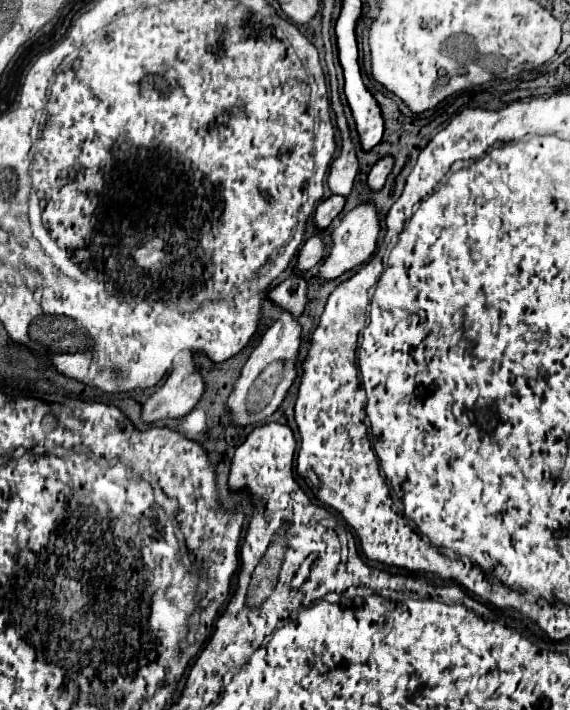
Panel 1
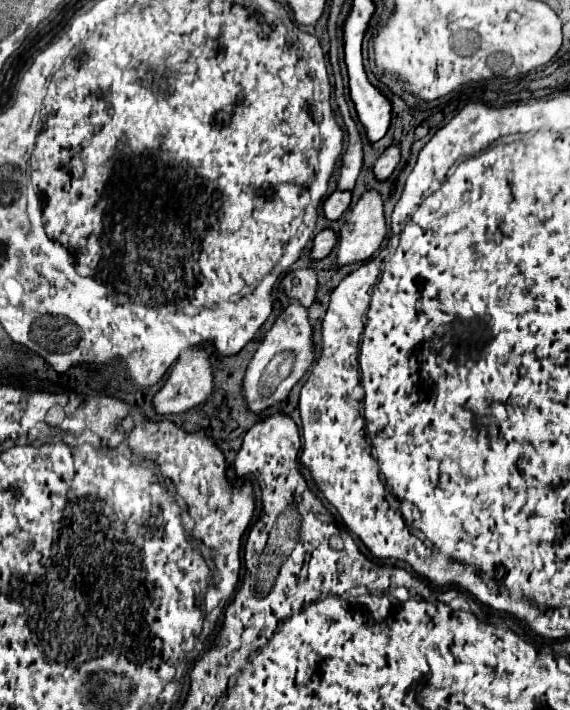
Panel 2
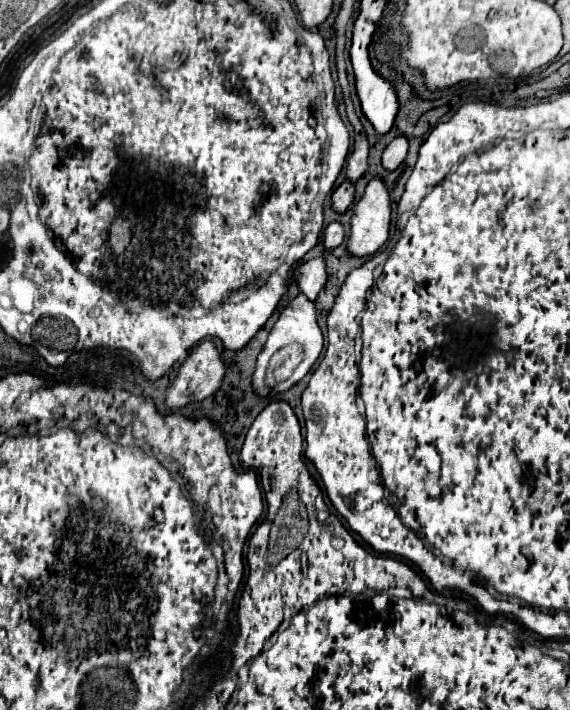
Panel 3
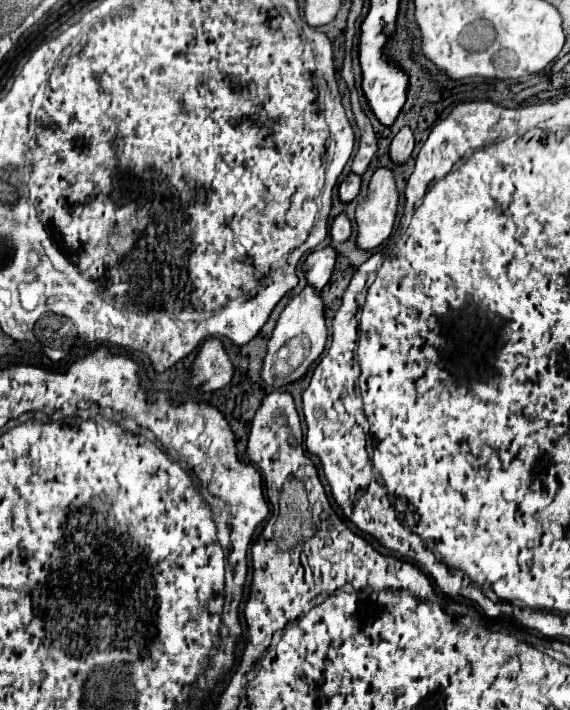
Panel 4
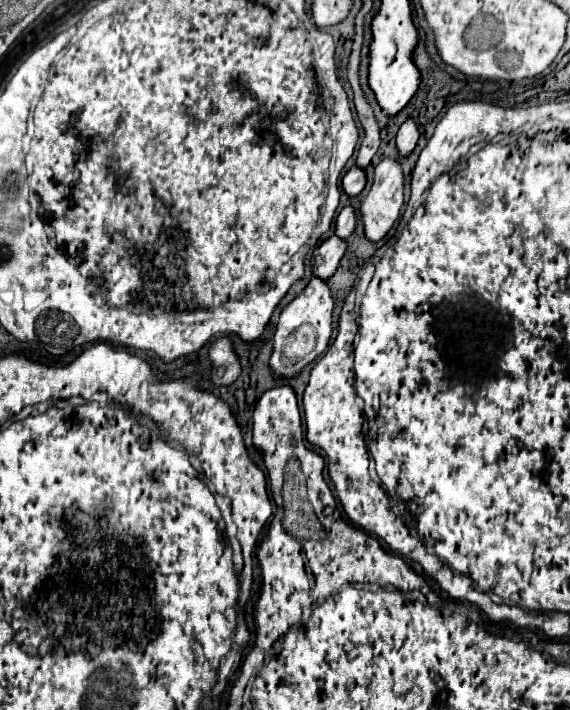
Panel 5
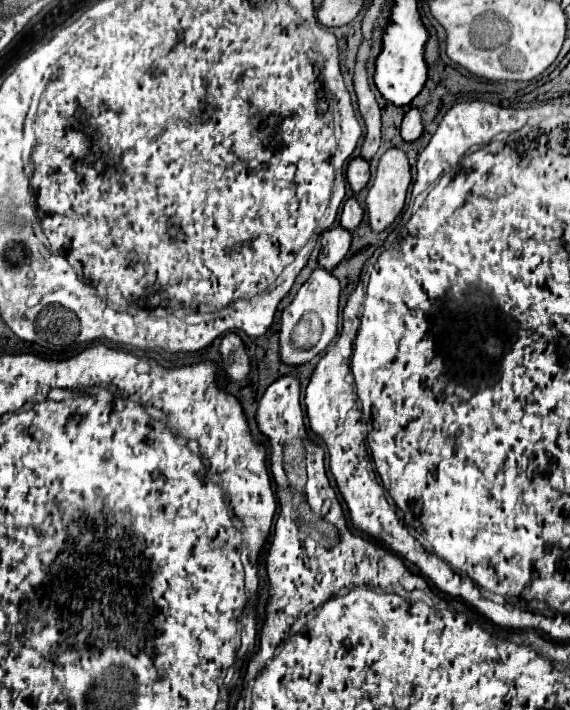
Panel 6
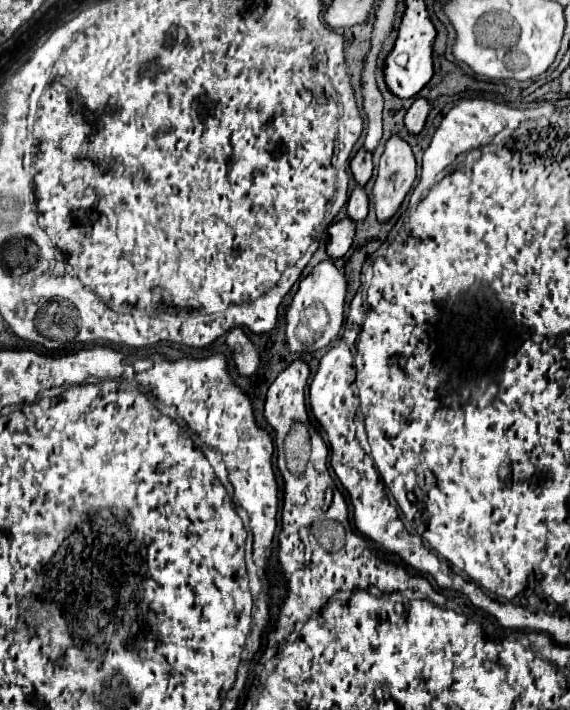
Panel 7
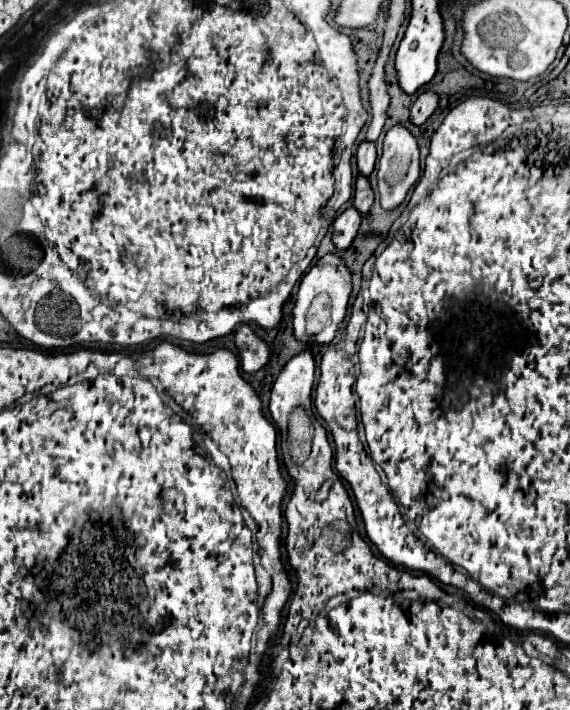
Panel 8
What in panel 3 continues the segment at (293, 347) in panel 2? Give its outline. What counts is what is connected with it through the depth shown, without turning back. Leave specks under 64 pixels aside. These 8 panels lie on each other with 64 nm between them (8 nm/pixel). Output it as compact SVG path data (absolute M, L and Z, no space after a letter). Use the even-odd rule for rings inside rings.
M298 294L298 296L282 310L280 318L276 320L274 328L270 330L270 336L268 336L268 340L266 340L266 344L264 344L264 348L262 348L262 352L260 352L258 358L256 358L256 366L254 366L254 374L252 374L252 390L254 390L260 398L268 398L268 396L272 394L272 390L264 384L264 374L266 374L266 366L268 366L270 356L272 356L276 350L280 350L280 348L284 348L284 346L288 346L288 344L292 344L292 342L298 342L298 344L304 346L304 358L302 358L302 362L298 364L298 368L294 370L294 374L290 376L290 380L278 384L278 386L274 388L274 394L282 394L282 392L290 390L298 380L302 380L302 378L308 374L308 370L312 368L312 364L318 360L318 356L320 356L320 352L322 352L322 346L324 346L324 338L322 338L320 326L318 326L318 322L316 322L316 306L310 304L310 300L306 300L302 294Z

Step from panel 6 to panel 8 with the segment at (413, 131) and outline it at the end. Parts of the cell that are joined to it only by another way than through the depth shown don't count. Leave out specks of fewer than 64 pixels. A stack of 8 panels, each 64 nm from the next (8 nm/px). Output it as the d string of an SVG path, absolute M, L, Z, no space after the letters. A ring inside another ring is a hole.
M430 90L420 94L410 108L410 122L414 126L422 126L436 108L438 108L438 94L434 94Z

